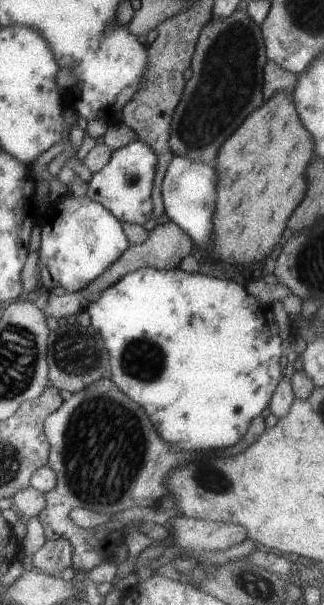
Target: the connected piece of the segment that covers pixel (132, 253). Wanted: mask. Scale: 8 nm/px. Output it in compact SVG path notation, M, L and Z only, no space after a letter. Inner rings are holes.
M172 220L164 224L158 224L149 236L141 244L130 244L124 253L107 269L100 277L97 277L92 283L88 283L80 292L86 296L90 302L98 299L105 289L113 286L120 281L125 275L131 274L140 268L156 268L157 270L169 270L176 268L180 263L180 259L192 249L192 239L188 239L188 235L183 229L175 224Z

